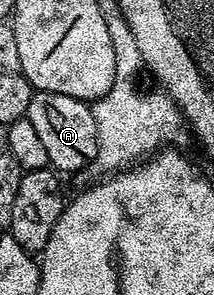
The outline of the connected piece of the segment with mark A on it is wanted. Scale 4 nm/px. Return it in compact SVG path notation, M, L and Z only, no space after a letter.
M35 91L28 102L25 120L32 122L37 136L48 150L50 164L59 173L78 172L89 165L98 153L98 135L93 107L85 100L77 100L68 94Z

